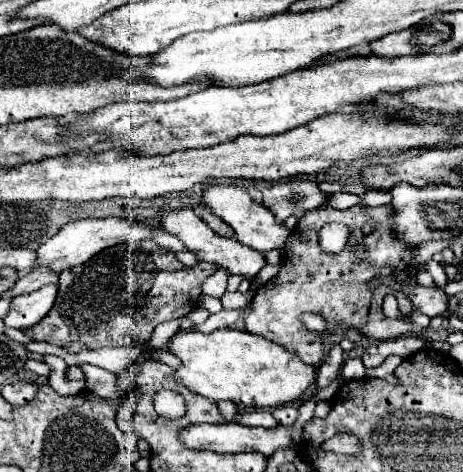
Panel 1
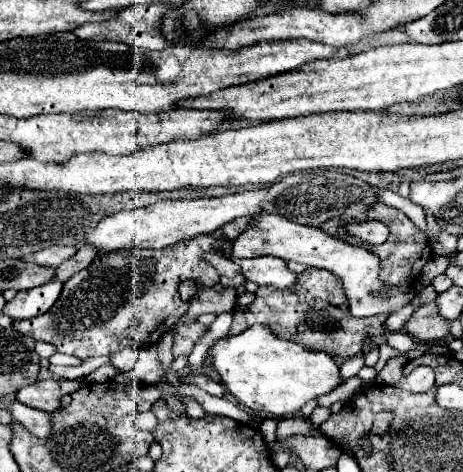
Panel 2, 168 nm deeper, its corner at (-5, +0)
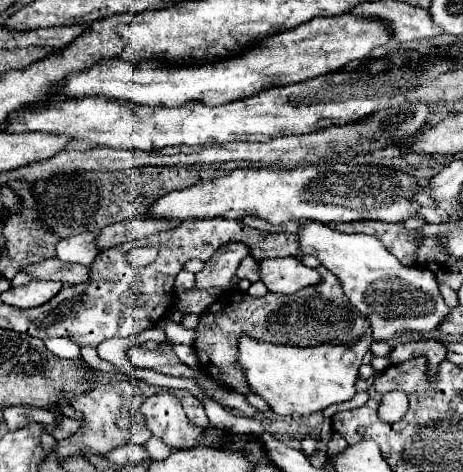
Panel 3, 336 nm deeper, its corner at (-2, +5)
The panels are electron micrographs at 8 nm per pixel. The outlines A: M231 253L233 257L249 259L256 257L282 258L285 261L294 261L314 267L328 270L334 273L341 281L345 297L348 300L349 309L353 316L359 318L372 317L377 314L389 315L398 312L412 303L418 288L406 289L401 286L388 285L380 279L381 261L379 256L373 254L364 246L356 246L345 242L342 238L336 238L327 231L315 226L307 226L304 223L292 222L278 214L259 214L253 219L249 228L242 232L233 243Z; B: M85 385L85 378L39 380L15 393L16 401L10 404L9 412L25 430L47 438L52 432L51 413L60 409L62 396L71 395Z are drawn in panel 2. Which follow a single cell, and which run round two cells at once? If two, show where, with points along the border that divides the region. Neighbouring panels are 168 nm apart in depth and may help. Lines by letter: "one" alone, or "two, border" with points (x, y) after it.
A: one
B: two, border (16, 401), (33, 408), (50, 413)

